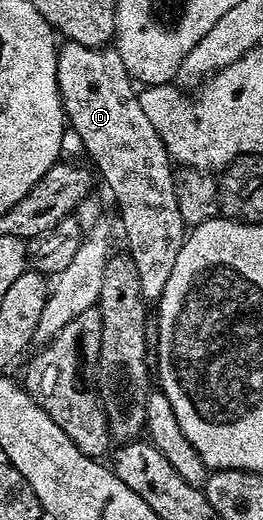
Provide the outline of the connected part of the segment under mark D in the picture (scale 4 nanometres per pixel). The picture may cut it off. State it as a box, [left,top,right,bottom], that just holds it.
[57,42,185,302]

